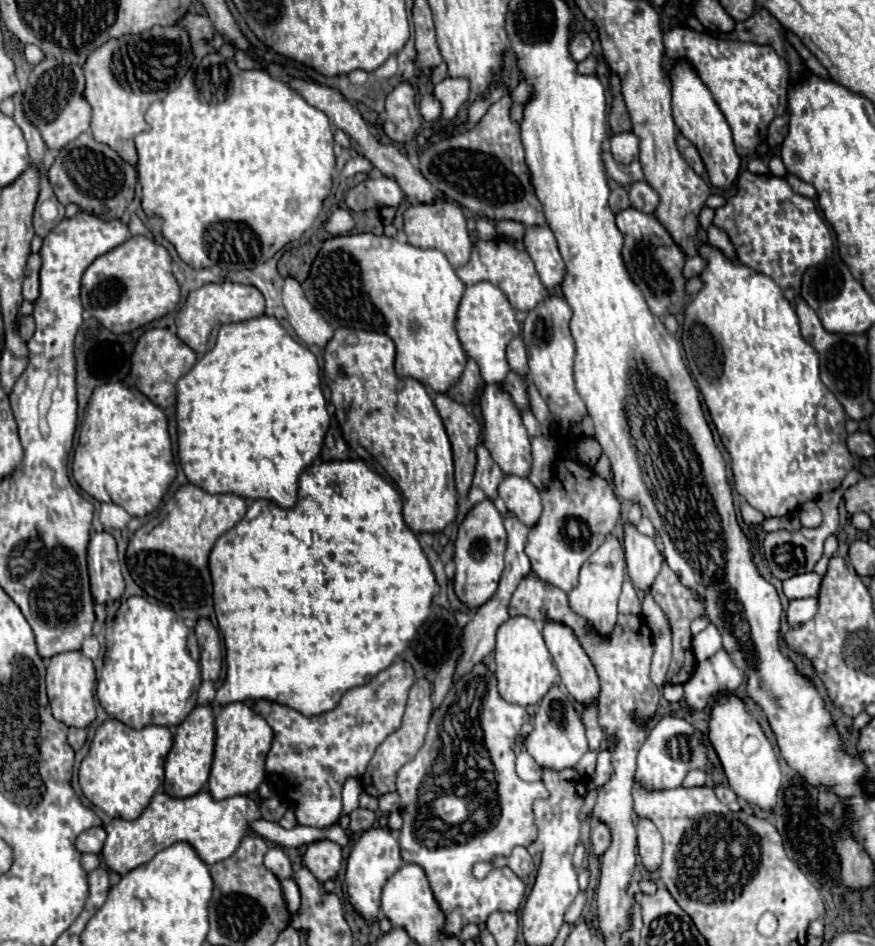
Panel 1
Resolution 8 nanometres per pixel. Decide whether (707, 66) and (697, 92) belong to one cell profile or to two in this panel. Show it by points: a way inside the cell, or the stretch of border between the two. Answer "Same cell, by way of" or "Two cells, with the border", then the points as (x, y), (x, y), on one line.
Two cells, with the border (668, 77), (673, 70), (674, 64), (682, 60), (686, 61), (713, 94), (713, 99), (723, 112), (733, 134)

